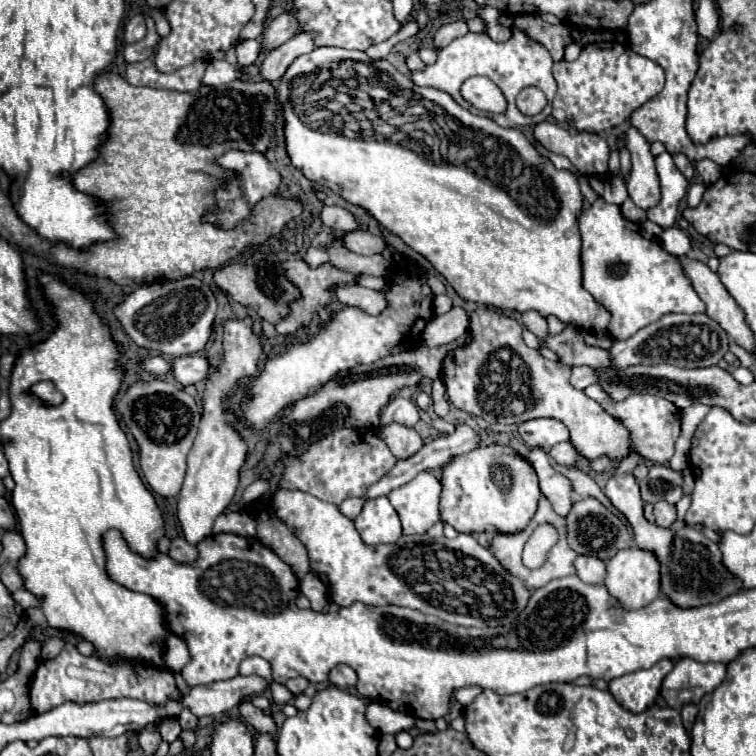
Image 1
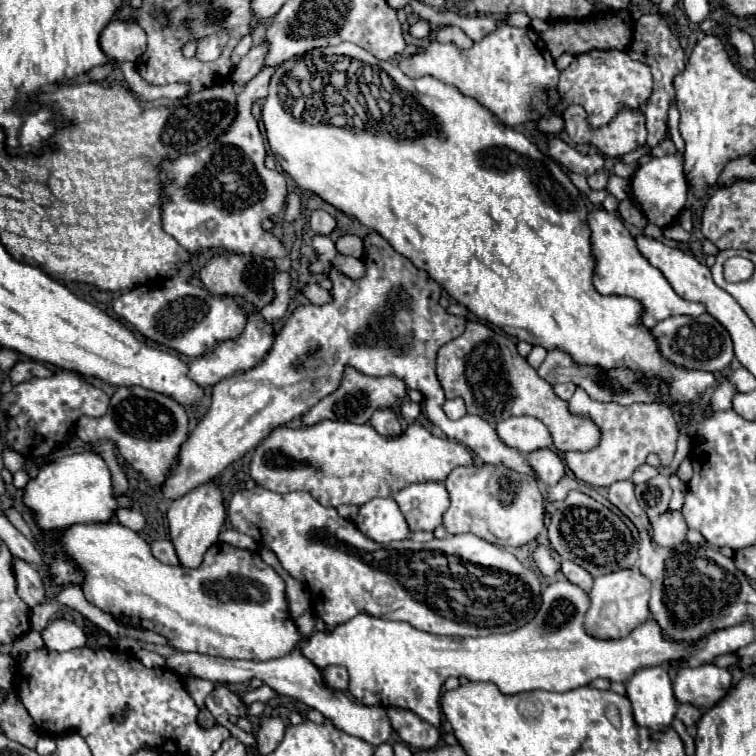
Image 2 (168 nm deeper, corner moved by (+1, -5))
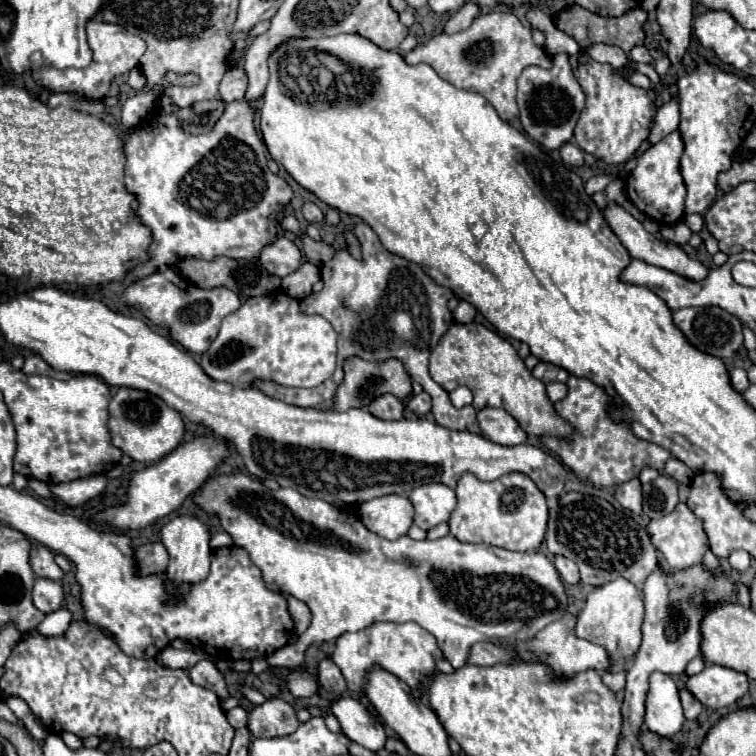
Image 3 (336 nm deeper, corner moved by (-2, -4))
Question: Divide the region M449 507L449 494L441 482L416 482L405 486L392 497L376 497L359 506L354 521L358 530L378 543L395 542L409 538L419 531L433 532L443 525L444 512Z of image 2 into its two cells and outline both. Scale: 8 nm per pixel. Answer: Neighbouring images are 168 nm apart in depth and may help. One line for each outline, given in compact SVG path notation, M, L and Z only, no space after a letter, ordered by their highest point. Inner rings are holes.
M416 482L392 496L400 507L411 533L433 532L443 525L444 512L449 507L449 494L441 482Z
M376 497L362 504L355 512L354 521L358 530L374 542L395 542L412 536L392 497Z

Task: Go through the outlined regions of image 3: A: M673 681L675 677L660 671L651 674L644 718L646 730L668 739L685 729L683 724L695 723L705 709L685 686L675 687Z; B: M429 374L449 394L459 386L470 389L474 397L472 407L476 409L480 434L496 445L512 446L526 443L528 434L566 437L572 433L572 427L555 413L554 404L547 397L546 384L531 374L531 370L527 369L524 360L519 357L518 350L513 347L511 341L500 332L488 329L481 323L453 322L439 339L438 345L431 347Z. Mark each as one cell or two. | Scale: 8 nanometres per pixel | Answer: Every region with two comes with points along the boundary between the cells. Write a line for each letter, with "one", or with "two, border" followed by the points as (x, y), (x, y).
A: two, border (679, 687), (677, 691), (682, 715), (687, 722)
B: two, border (476, 411), (486, 406), (502, 408), (527, 434)

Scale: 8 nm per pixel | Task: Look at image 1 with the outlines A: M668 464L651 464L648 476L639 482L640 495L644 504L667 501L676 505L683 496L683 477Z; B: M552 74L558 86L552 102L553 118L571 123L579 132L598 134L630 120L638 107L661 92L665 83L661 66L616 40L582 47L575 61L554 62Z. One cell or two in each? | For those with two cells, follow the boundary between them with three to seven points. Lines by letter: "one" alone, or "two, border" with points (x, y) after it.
A: one
B: one

